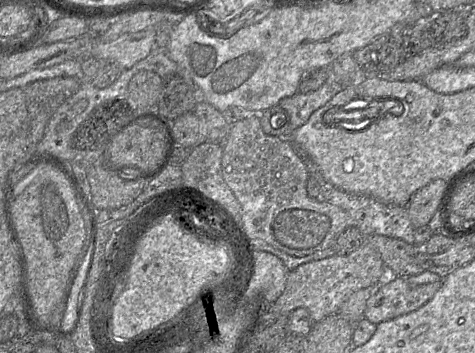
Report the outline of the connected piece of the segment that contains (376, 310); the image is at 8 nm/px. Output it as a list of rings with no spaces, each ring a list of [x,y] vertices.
[[[387,275],[367,303],[364,317],[374,324],[415,311],[426,304],[441,288],[442,280],[411,285],[406,278]]]

